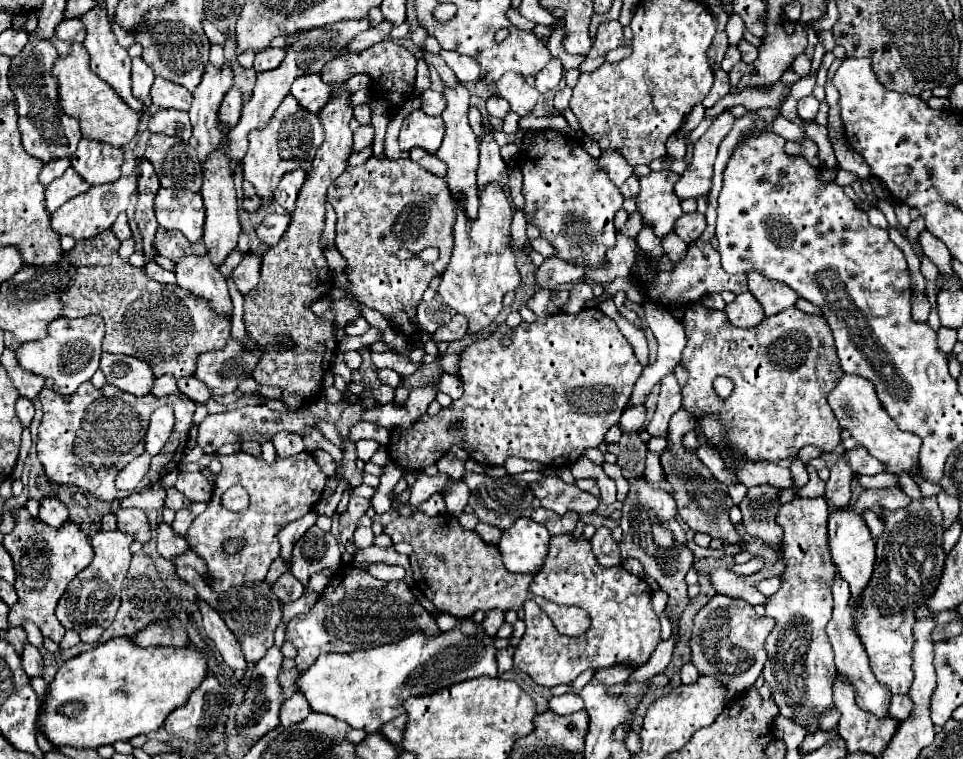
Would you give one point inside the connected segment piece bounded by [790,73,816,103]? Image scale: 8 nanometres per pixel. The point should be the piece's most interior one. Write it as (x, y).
(803, 87)

